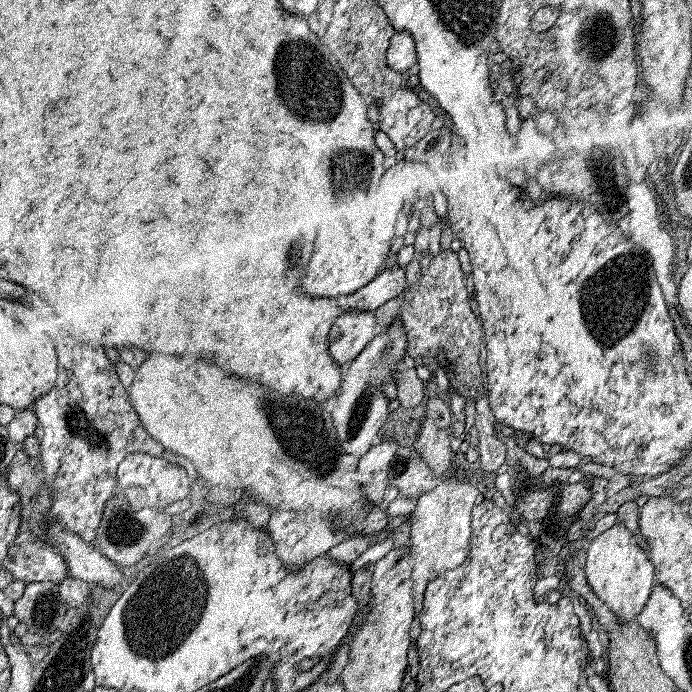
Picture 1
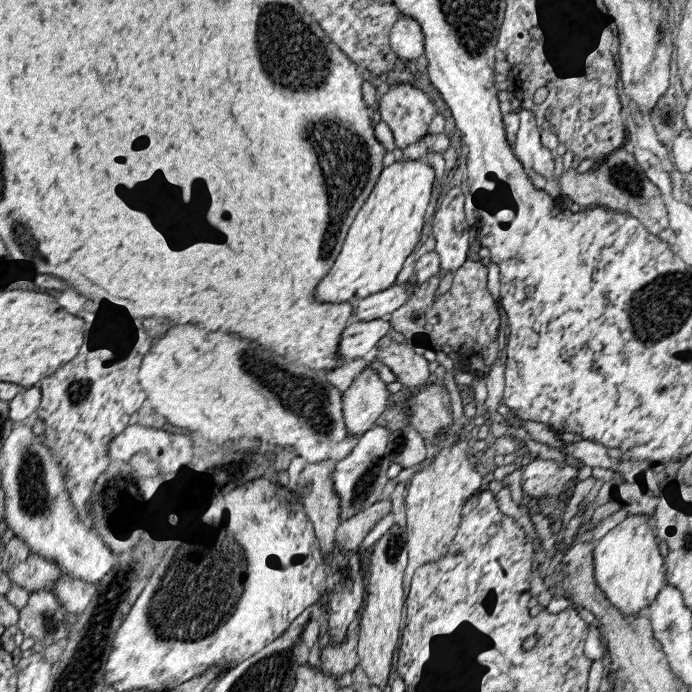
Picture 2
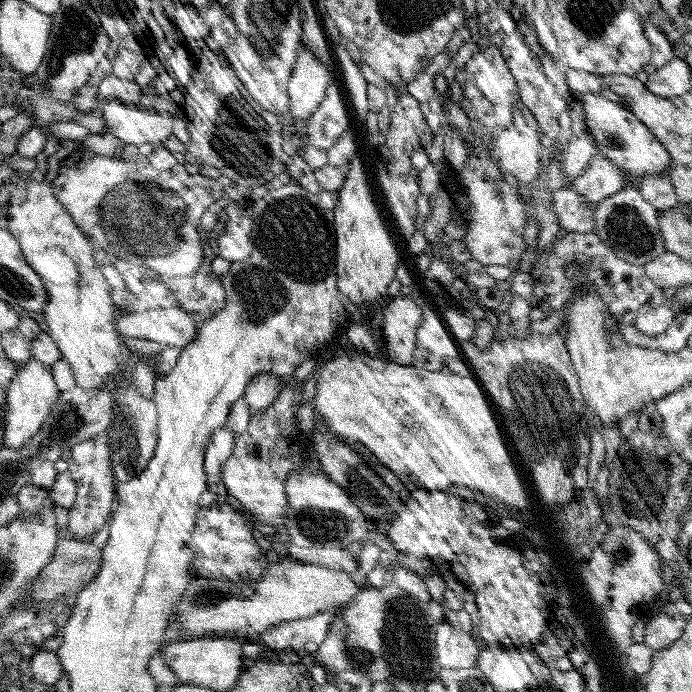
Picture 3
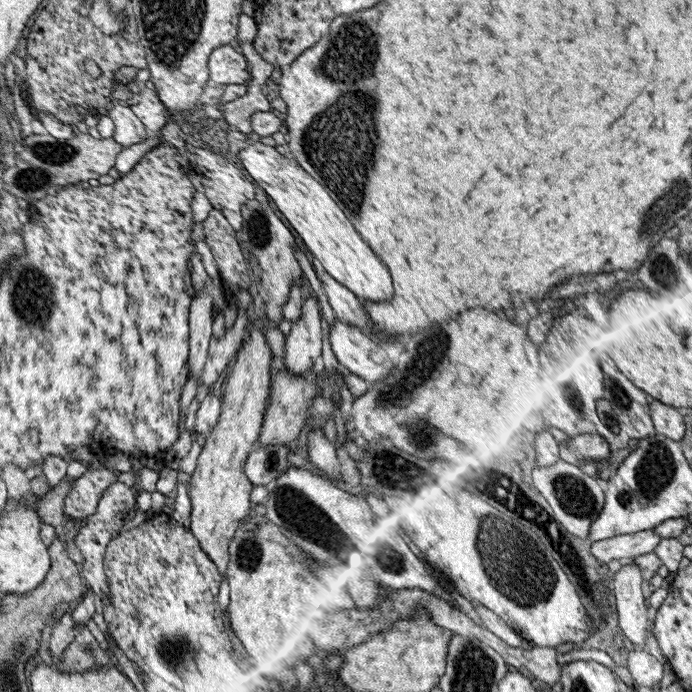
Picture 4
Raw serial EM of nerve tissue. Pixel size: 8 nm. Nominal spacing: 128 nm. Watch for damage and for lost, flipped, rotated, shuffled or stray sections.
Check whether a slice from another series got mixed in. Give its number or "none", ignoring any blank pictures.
3

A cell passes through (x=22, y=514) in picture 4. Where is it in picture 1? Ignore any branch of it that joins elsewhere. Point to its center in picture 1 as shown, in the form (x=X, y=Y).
(x=616, y=570)

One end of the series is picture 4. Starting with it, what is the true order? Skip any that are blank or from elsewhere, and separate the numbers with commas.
4, 2, 1

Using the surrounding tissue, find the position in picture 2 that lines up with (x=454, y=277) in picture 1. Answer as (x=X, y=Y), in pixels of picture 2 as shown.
(x=474, y=289)

